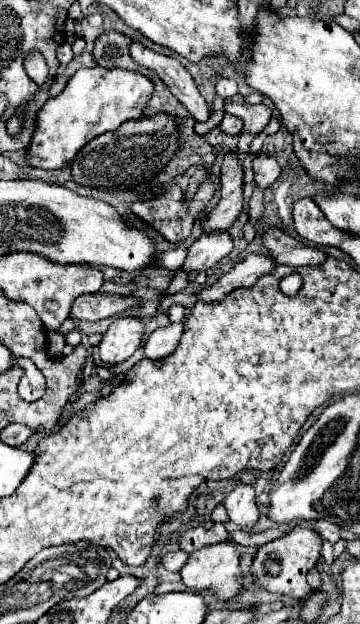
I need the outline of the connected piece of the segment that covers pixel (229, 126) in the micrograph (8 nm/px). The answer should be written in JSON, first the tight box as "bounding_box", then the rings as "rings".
{"bounding_box":[219,113,243,135],"rings":[[[225,113],[223,119],[221,119],[221,123],[219,123],[219,129],[225,135],[239,135],[241,133],[241,127],[243,127],[243,121],[239,117],[229,115],[229,113]]]}

